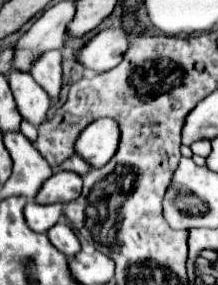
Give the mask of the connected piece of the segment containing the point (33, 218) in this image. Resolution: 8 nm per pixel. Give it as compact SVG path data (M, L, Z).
M29 201L23 209L23 215L25 215L25 221L27 221L27 227L31 231L37 231L37 233L45 233L49 231L55 223L59 223L63 211L61 211L61 205L59 203L53 203L53 205L37 205L35 201Z

